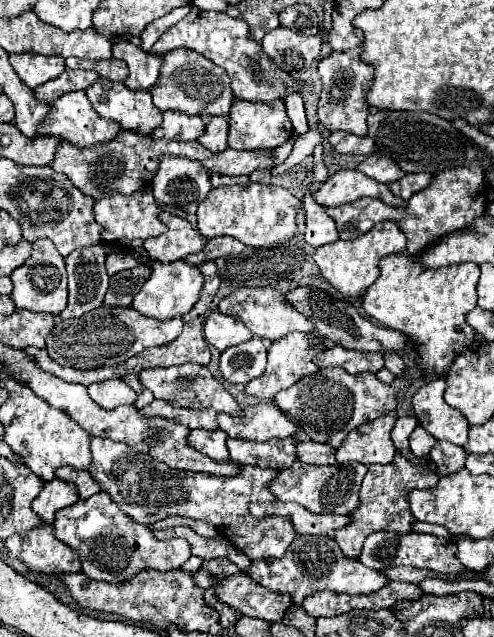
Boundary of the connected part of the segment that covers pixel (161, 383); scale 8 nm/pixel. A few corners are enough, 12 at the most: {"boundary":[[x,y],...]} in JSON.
{"boundary":[[199,364],[139,372],[155,398],[179,408],[241,408]]}

